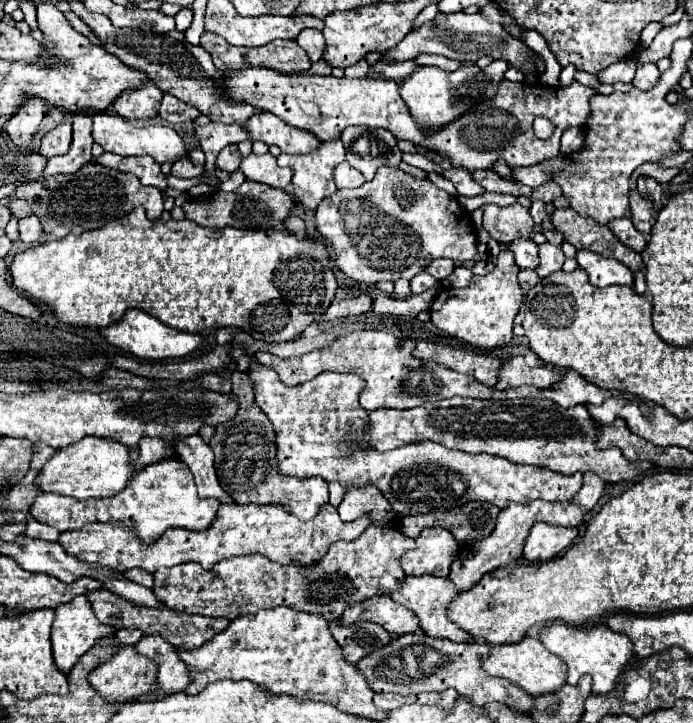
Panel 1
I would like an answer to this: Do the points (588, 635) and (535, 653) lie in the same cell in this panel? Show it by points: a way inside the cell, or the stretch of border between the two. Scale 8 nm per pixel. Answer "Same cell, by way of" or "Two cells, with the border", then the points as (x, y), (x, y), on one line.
Two cells, with the border (536, 635), (541, 639), (544, 647), (549, 649), (549, 652), (554, 652), (554, 655), (560, 656), (566, 662), (566, 667), (568, 667), (567, 683)

